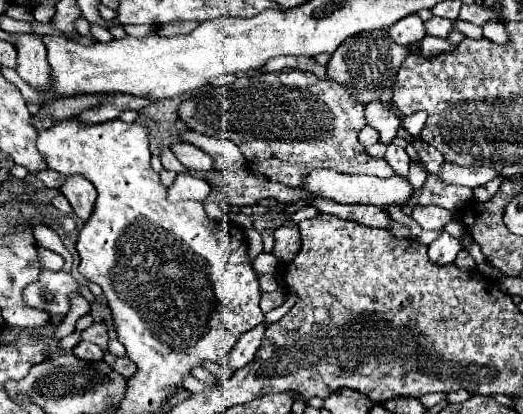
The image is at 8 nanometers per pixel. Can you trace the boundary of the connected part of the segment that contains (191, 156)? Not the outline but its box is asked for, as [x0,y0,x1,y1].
[171,143,217,171]

